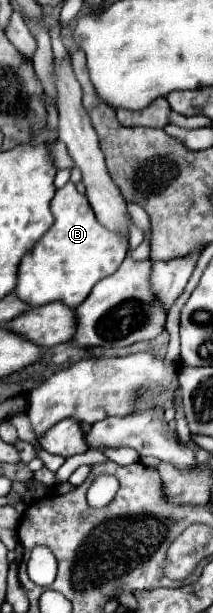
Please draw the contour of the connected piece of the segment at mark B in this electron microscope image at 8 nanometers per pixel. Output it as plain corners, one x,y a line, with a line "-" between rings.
72,181
56,191
50,209
56,223
22,259
16,293
32,307
52,301
64,301
70,307
78,307
100,279
112,275
122,265
128,255
128,243
120,233
106,229
96,219
86,195
78,193

